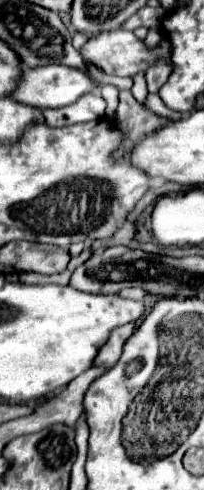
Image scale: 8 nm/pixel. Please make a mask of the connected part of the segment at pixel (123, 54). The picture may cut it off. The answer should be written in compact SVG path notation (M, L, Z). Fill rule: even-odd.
M116 29L116 31L108 31L108 33L98 33L94 37L88 39L88 43L82 49L82 55L86 61L102 67L108 75L120 75L120 77L134 77L136 73L146 71L148 67L156 65L160 59L166 61L170 67L172 65L172 49L170 49L170 41L162 39L154 49L148 49L148 45L138 39L132 31L126 29Z

